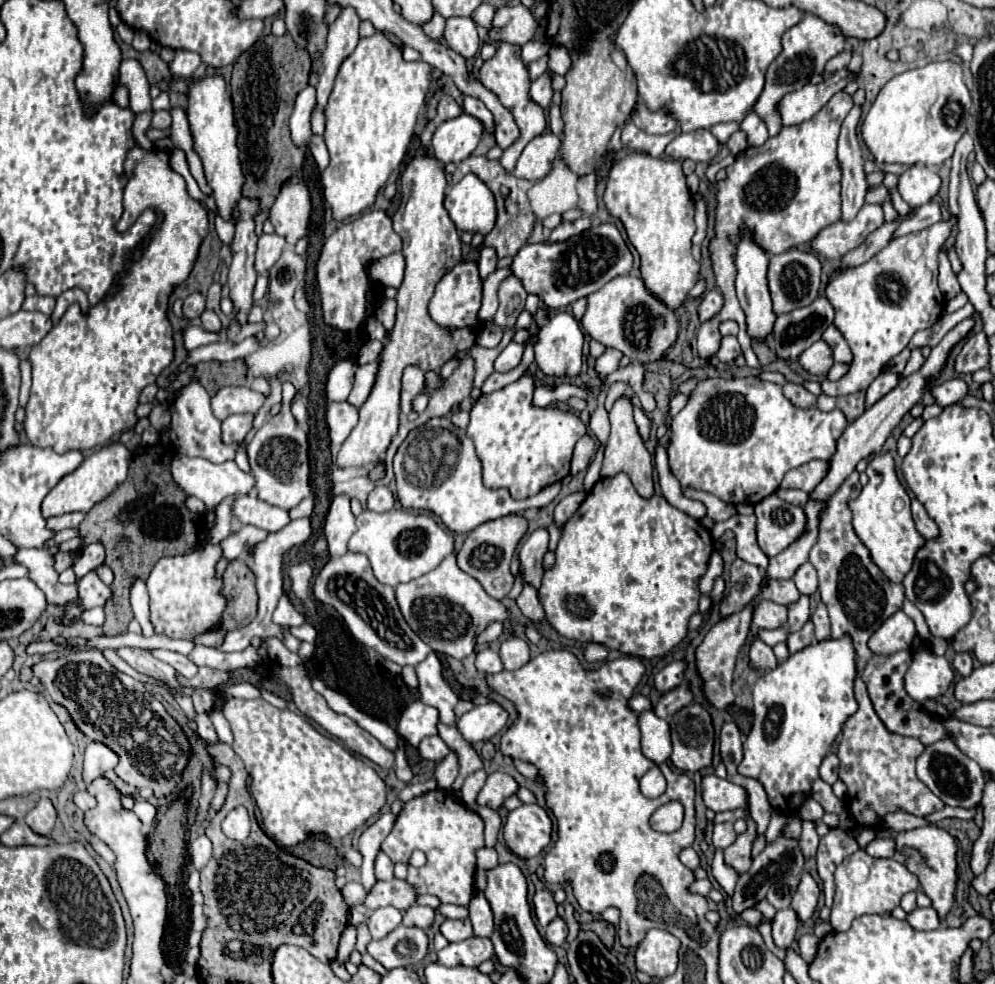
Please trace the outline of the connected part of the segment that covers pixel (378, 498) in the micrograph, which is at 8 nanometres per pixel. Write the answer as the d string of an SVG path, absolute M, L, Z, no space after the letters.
M377 486L369 494L369 500L367 500L367 508L373 512L387 512L393 508L393 504L395 504L395 498L393 498L393 492L389 490L389 486Z

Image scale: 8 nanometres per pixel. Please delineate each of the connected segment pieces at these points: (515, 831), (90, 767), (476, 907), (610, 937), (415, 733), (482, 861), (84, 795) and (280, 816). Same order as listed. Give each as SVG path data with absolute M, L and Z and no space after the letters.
M523 804L509 812L505 842L521 858L533 858L549 846L553 822L539 804Z
M89 742L85 748L85 762L83 762L83 778L91 782L103 776L107 770L113 770L119 764L119 756L101 742Z
M477 892L469 902L469 920L473 924L475 936L491 936L493 932L493 912L487 904L483 892Z
M605 920L587 922L587 924L583 924L581 928L583 928L583 930L593 930L593 932L603 940L603 944L605 944L607 948L611 948L613 942L615 942L615 926L609 924L609 922L605 922Z
M415 700L411 706L407 706L399 718L397 732L399 736L409 742L411 746L417 746L423 738L435 736L439 724L439 712L421 700Z
M481 848L477 852L477 866L483 868L483 870L489 870L489 868L495 868L499 862L497 862L497 852L493 848Z
M79 790L73 796L75 805L82 811L94 808L97 804L95 797L90 795L86 790Z
M229 698L222 710L233 733L232 748L252 779L249 791L263 814L265 830L283 846L299 844L313 834L327 834L331 840L343 838L387 804L387 788L381 776L369 764L347 752L343 744L317 732L305 716L291 710L279 710L263 698Z

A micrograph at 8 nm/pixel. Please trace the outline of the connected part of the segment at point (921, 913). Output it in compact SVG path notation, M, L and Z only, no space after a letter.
M917 908L915 912L907 914L907 922L915 930L937 930L943 924L943 920L933 908Z

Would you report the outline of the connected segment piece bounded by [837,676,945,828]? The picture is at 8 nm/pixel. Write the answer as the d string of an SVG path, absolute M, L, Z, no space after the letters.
M859 676L855 680L855 698L859 702L859 710L843 724L841 742L837 748L837 756L841 760L839 778L847 784L845 806L855 822L859 826L877 828L883 814L891 810L905 810L915 816L941 810L945 804L915 776L915 758L925 746L917 738L907 738L885 728Z

